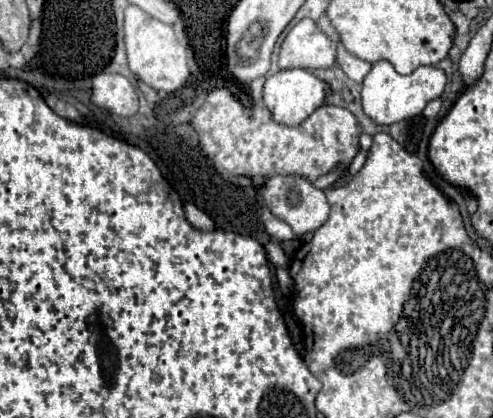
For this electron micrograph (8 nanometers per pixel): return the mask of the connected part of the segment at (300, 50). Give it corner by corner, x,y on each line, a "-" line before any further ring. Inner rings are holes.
310,18
300,20
280,46
280,68
330,68
336,62
336,46

